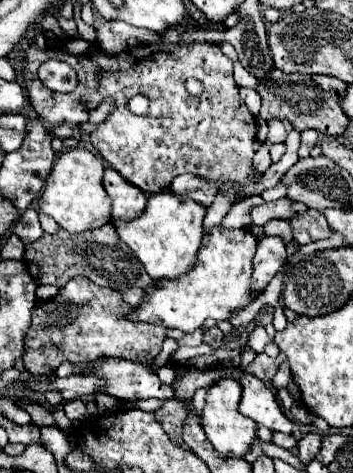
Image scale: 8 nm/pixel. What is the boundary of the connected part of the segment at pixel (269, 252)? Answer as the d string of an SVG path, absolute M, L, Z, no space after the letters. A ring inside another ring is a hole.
M264 237L258 243L258 249L252 261L254 267L252 267L252 281L250 281L250 291L254 295L264 291L270 279L284 265L284 259L286 259L286 247L280 237Z

